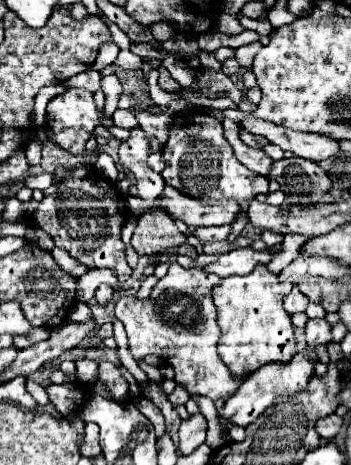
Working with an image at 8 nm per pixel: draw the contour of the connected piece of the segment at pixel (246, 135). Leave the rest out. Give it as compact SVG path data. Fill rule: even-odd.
M239 129L239 135L241 135L241 141L243 141L247 147L257 147L257 149L261 149L263 145L269 143L265 137L261 137L261 135L253 135L253 133L245 131L245 129Z

